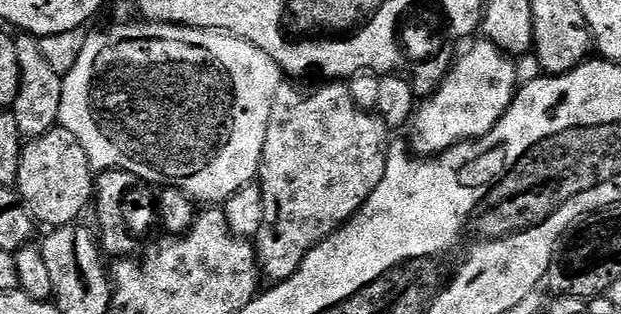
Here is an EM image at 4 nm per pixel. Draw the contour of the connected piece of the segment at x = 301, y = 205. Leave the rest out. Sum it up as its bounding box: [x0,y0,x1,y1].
[254,82,390,282]

